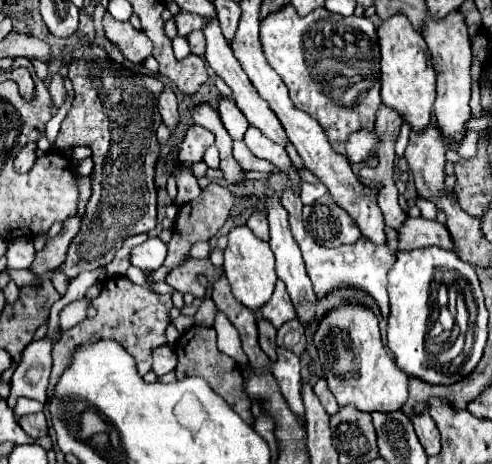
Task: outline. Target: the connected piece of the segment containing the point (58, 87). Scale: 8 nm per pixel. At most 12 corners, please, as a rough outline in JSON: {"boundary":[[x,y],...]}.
{"boundary":[[60,74],[48,82],[54,106],[60,108],[66,100],[66,88]]}

